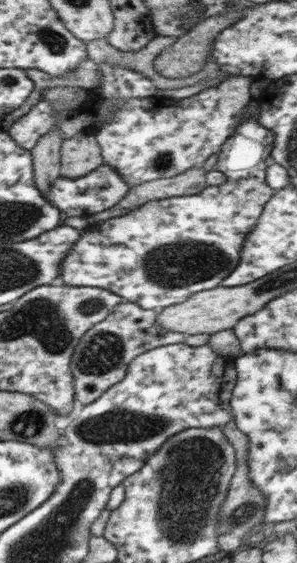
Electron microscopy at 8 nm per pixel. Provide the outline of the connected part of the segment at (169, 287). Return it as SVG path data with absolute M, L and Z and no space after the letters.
M252 99L247 111L251 116L239 121L234 133L221 145L218 153L215 167L227 177L222 185L204 186L194 196L147 201L126 215L95 225L89 224L77 243L71 245L65 259L59 263L61 275L57 282L70 287L106 289L147 310L162 310L169 305L184 302L193 293L220 286L221 281L237 268L244 241L263 213L266 202L276 192L265 180L274 134L259 125L258 117L255 116L259 115L257 99Z

